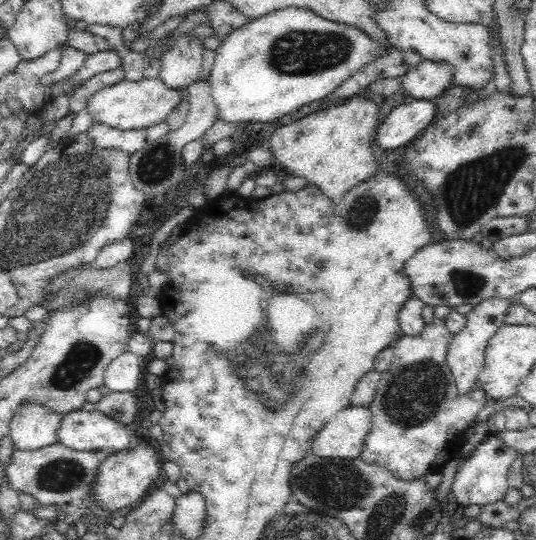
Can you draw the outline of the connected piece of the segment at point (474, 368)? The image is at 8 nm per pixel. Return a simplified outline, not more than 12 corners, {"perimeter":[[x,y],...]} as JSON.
{"perimeter":[[487,299],[466,314],[446,362],[459,395],[477,388],[488,341],[511,307]]}

